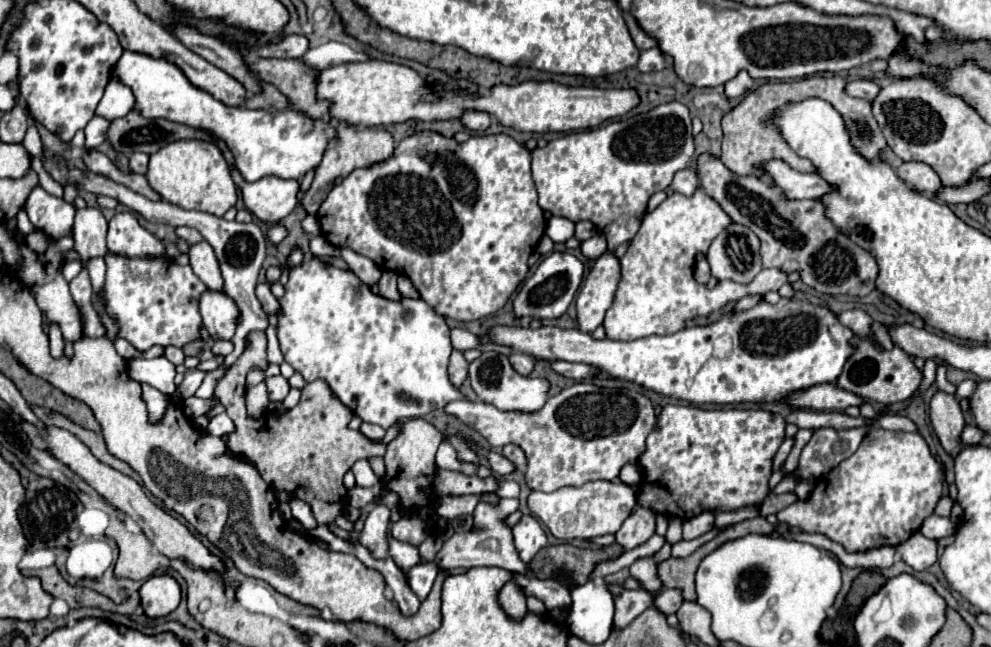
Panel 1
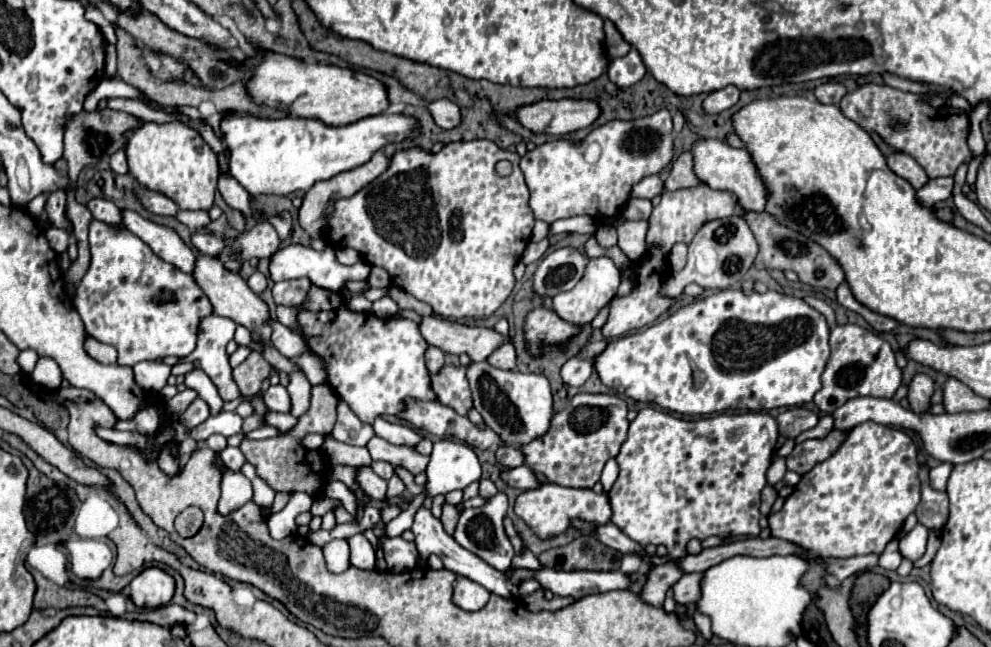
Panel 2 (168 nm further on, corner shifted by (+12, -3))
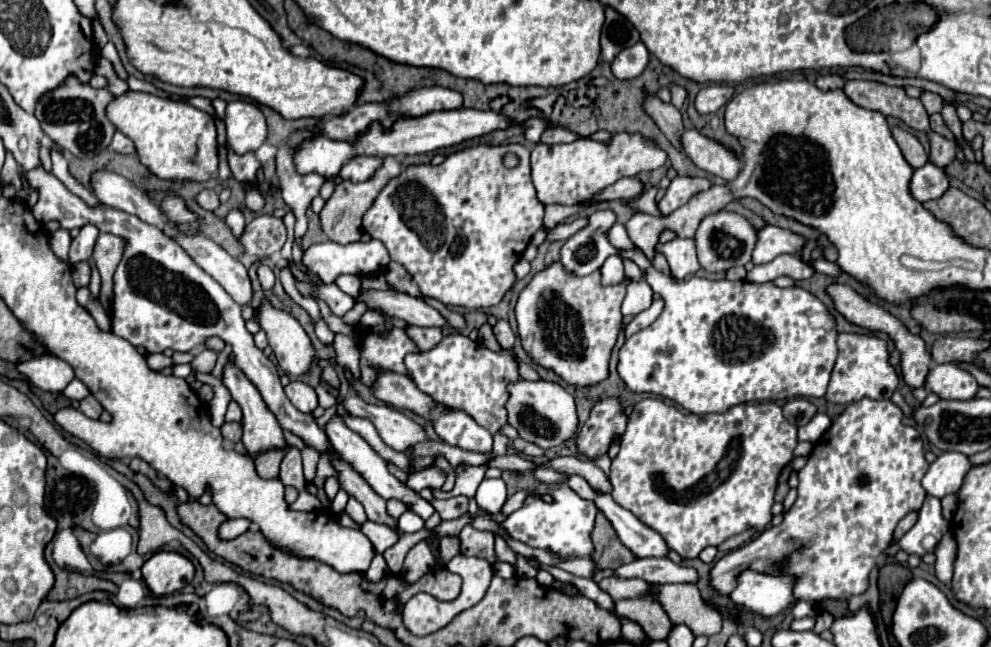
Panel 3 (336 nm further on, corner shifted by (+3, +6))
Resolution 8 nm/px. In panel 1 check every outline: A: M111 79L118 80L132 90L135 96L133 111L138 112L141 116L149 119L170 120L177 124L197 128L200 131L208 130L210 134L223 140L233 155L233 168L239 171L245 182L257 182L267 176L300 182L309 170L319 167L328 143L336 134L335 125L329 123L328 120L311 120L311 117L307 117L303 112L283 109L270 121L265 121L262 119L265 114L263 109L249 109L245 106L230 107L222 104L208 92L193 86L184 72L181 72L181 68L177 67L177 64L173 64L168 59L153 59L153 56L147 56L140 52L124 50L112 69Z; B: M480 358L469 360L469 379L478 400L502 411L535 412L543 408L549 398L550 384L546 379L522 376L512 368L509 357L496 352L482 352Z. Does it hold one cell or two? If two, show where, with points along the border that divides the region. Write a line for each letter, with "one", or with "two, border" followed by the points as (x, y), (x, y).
A: one
B: one

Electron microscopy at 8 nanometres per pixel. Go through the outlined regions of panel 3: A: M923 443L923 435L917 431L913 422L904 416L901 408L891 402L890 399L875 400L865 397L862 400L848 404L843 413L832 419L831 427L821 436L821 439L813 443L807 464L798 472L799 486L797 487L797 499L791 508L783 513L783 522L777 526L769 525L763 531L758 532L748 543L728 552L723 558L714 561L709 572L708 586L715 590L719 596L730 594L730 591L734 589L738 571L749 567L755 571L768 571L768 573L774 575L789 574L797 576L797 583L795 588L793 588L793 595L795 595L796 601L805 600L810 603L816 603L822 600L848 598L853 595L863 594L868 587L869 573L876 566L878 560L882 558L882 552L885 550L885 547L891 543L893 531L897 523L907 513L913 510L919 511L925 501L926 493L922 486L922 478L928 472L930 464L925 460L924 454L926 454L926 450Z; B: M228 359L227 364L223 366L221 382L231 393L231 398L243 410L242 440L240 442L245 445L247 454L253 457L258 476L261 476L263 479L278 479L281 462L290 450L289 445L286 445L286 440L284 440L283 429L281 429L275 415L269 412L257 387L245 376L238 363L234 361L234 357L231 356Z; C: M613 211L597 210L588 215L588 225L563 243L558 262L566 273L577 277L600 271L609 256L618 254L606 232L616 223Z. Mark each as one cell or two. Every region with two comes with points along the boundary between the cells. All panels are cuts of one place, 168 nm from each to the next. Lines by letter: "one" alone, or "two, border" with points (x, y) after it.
A: one
B: two, border (286, 445), (264, 449), (253, 457)
C: one

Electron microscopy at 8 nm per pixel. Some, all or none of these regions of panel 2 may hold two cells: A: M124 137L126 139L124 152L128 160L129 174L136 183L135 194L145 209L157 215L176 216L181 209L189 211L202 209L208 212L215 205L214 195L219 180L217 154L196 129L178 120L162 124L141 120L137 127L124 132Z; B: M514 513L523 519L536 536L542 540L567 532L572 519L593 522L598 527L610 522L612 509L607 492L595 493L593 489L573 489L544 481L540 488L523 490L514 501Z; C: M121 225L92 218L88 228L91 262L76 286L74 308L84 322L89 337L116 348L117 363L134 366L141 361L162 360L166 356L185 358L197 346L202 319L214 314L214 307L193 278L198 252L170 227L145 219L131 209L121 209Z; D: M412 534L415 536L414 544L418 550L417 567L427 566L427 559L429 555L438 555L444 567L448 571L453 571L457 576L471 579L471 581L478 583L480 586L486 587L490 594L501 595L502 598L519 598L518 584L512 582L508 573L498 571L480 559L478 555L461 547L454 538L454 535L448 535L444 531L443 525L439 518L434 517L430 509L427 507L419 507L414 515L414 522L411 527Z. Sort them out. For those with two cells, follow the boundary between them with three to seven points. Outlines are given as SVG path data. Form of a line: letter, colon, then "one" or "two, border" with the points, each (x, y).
A: two, border (136, 185), (138, 184), (165, 194), (180, 209)
B: one
C: two, border (120, 225), (125, 226), (141, 238), (161, 258), (177, 266), (182, 271), (192, 274)
D: one

